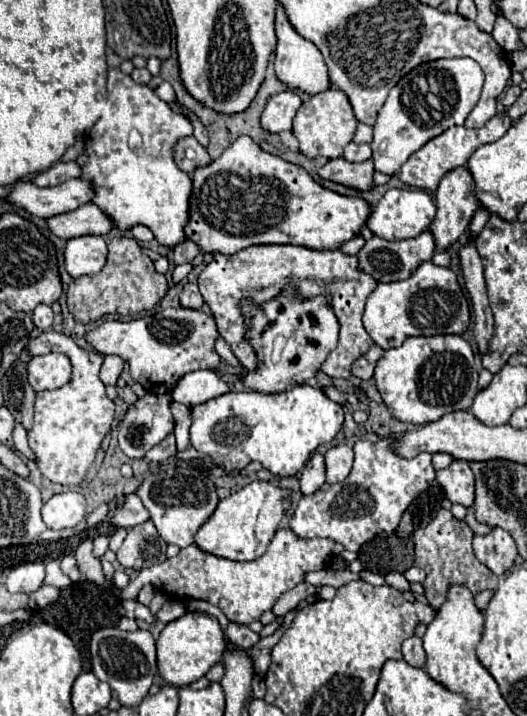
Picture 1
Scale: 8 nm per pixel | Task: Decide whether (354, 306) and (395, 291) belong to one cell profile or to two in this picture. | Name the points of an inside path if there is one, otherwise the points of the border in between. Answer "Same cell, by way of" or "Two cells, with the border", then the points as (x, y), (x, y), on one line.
Two cells, with the border (375, 345), (375, 342), (364, 328), (362, 318), (366, 300), (376, 289), (377, 283)

